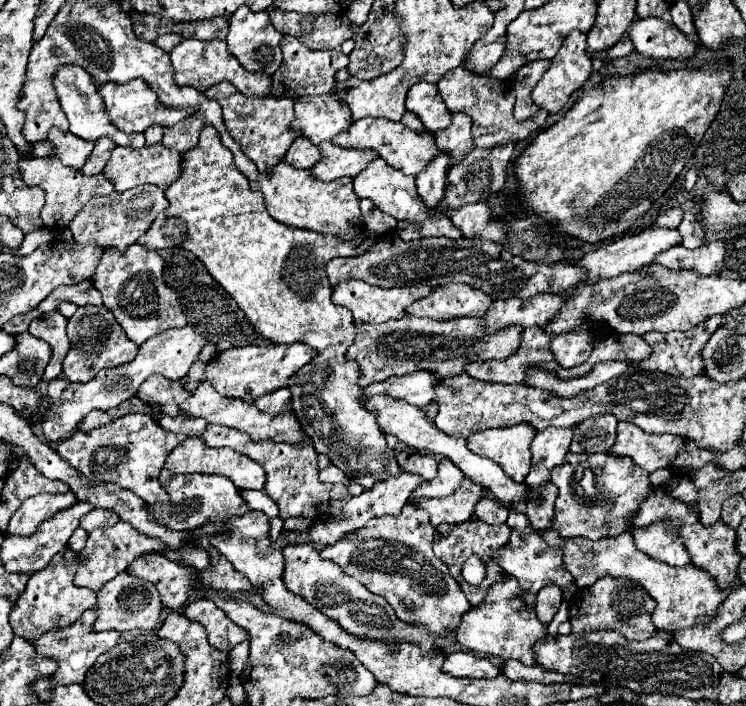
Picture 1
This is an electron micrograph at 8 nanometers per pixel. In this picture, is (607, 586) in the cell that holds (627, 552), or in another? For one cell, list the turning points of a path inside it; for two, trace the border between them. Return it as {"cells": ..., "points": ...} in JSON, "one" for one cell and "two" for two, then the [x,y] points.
{"cells":"two","points":[[579,589],[593,586],[594,582],[602,576],[627,578],[637,582],[655,600],[652,622],[659,631]]}

